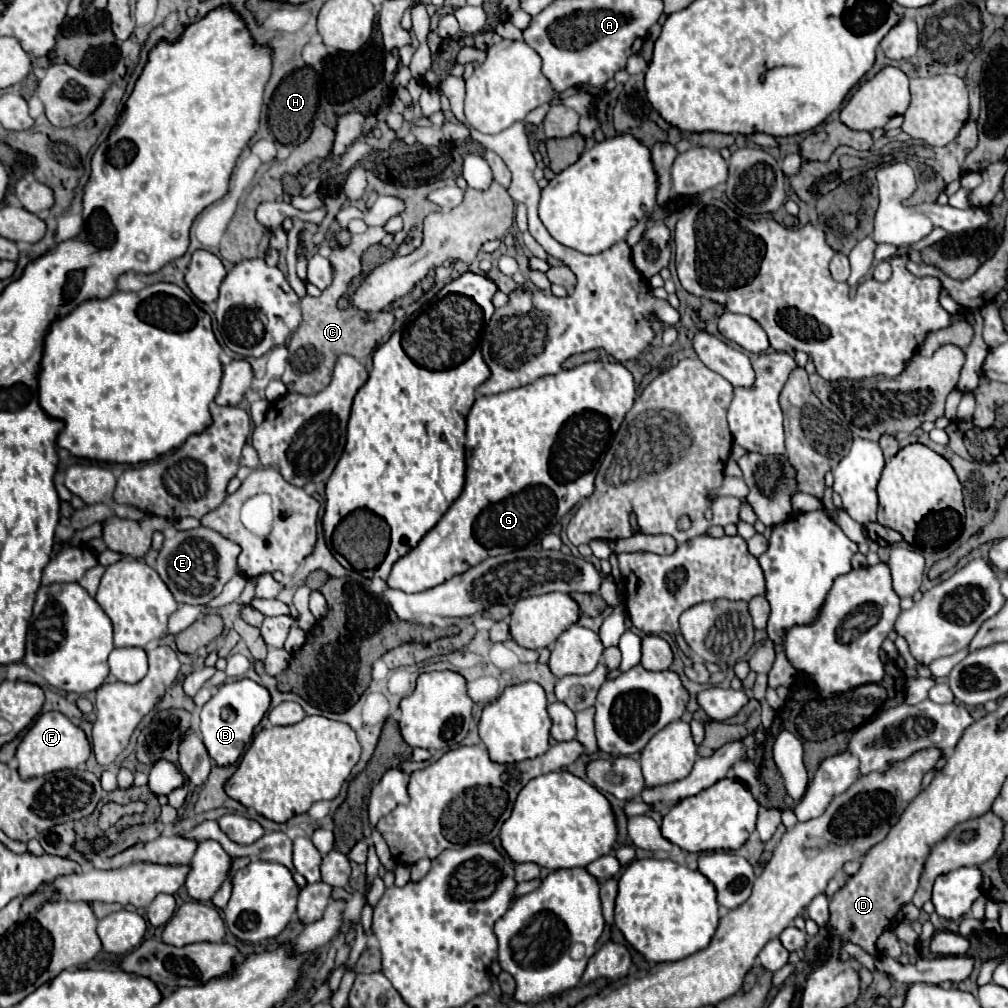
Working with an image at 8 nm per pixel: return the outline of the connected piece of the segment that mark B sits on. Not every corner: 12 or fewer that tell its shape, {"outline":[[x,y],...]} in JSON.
{"outline":[[248,678],[222,684],[200,710],[200,734],[218,766],[252,742],[270,706]]}

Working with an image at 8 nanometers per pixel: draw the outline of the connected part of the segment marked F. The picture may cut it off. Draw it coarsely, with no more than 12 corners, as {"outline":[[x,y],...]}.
{"outline":[[44,712],[16,748],[20,778],[78,768],[86,734]]}

